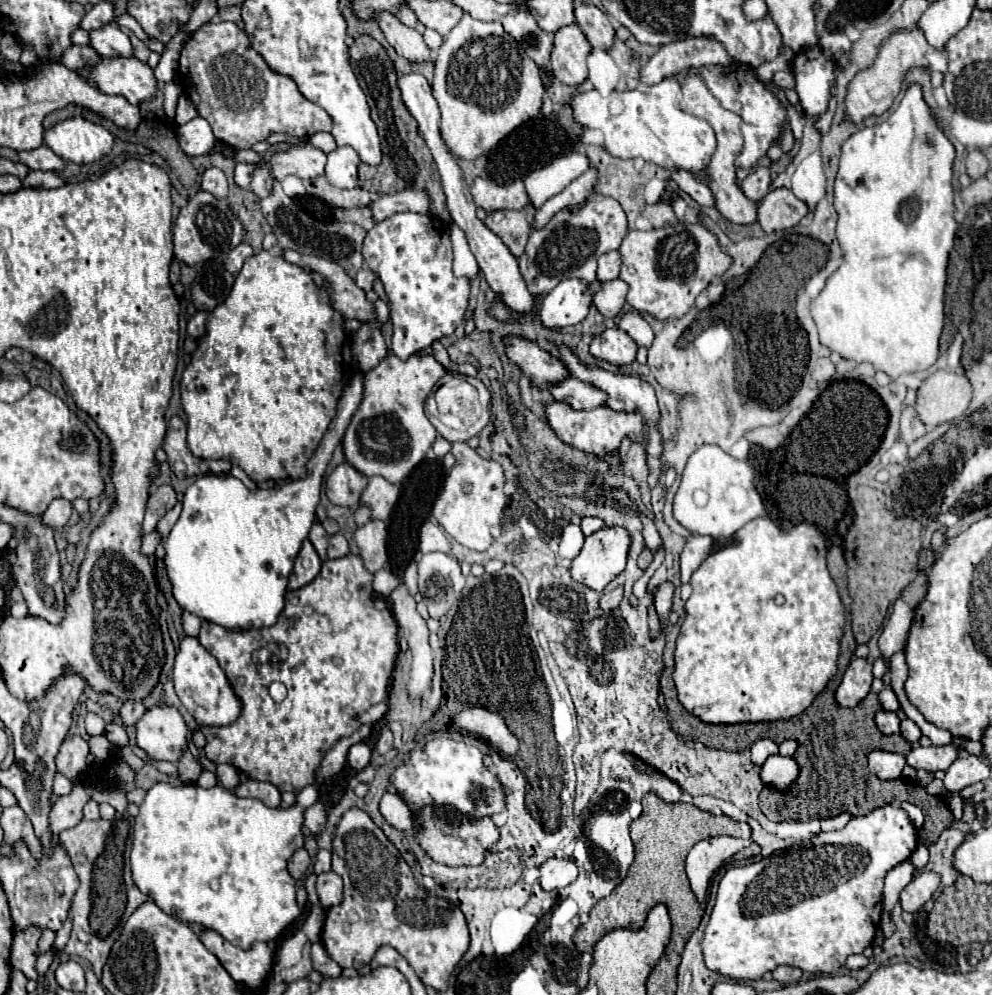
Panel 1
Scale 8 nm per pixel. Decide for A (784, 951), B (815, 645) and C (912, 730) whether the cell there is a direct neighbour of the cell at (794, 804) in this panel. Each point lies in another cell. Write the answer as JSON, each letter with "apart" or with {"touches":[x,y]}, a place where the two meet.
{"A":{"touches":[867,813]},"B":{"touches":[750,722]},"C":{"touches":[905,738]}}

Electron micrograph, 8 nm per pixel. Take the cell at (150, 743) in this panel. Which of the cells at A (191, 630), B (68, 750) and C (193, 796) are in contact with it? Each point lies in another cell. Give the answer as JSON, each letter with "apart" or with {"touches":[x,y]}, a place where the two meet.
{"A":"apart","B":"apart","C":"apart"}

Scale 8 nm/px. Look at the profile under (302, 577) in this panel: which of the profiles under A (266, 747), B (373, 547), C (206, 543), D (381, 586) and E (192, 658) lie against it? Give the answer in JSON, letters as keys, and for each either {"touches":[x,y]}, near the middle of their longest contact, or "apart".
{"A":{"touches":[308,582]},"B":"apart","C":{"touches":[294,562]},"D":"apart","E":"apart"}

